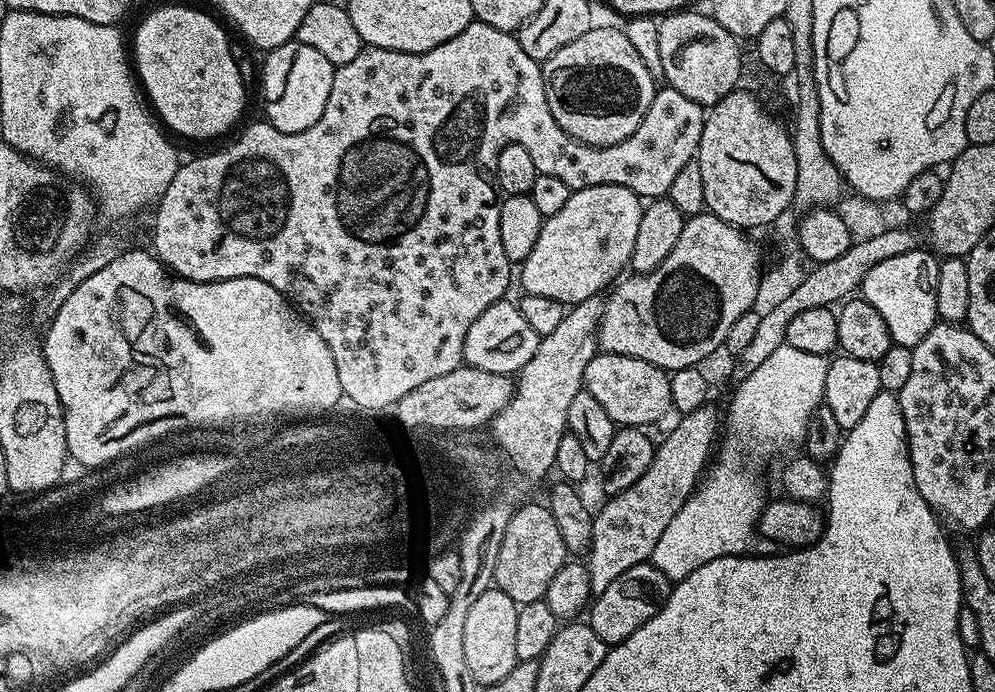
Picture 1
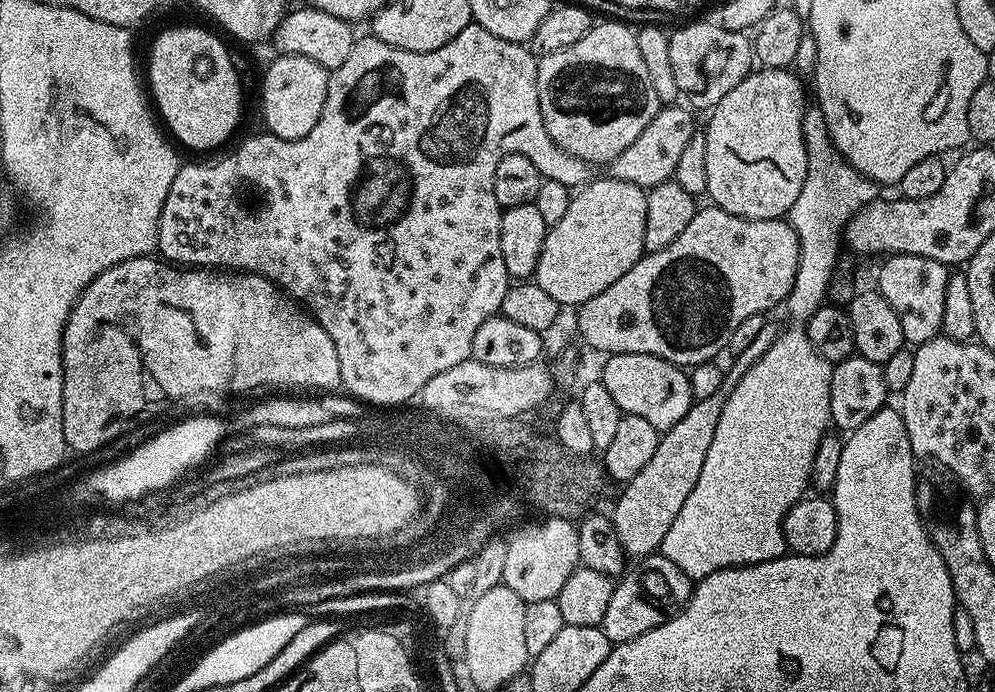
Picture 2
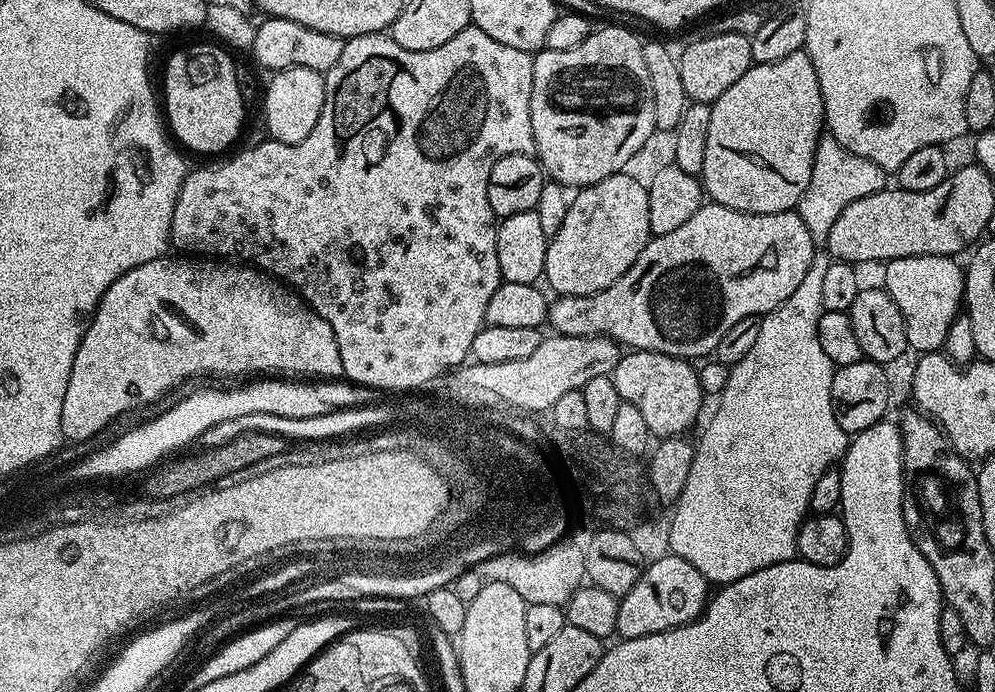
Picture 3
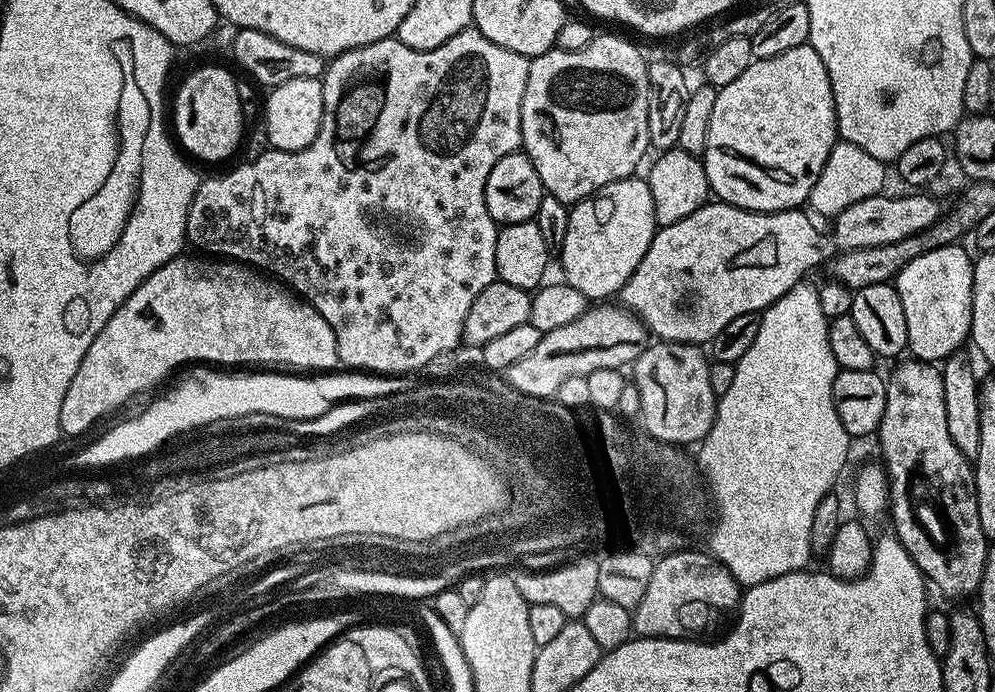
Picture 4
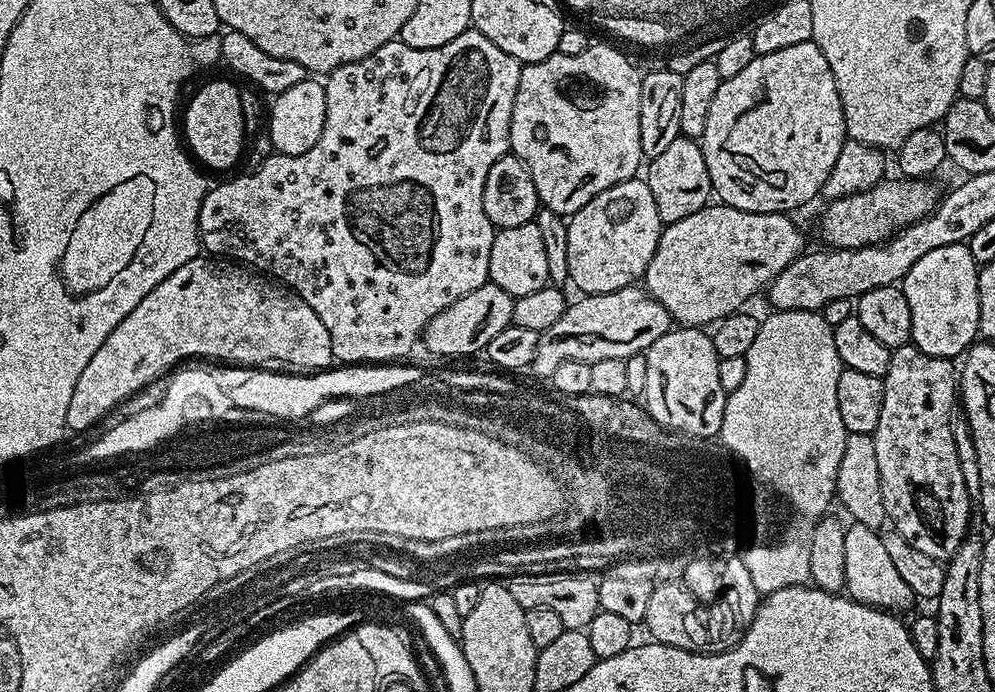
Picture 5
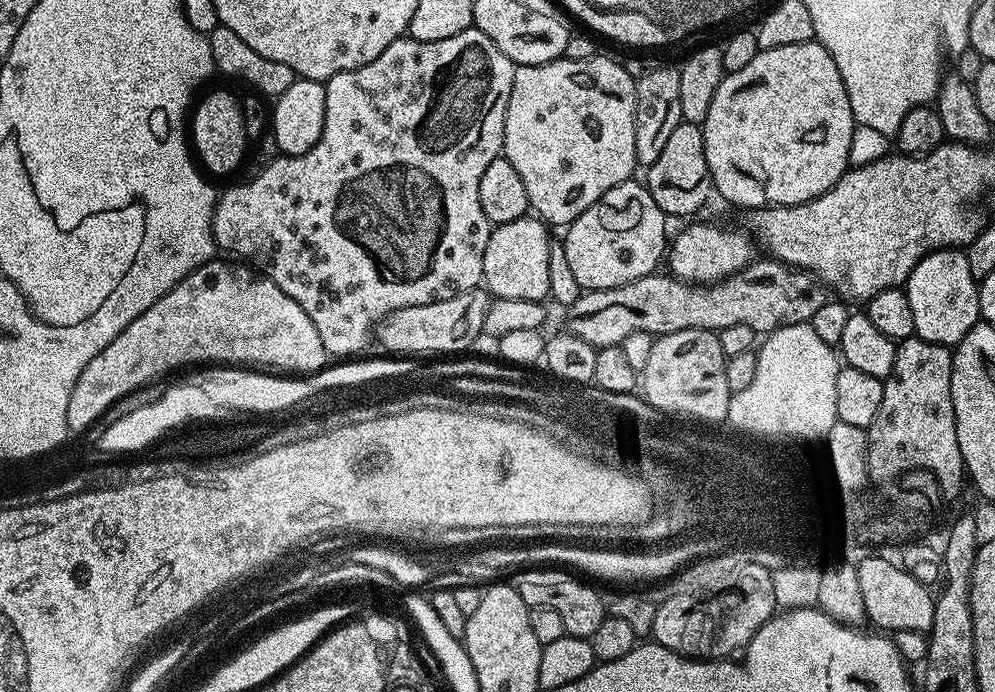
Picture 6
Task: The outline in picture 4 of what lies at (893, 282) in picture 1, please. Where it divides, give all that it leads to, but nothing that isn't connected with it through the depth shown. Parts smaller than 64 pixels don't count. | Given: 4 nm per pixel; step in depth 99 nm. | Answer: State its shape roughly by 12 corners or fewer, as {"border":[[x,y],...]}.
{"border":[[953,242],[896,275],[907,351],[969,343],[974,260]]}

